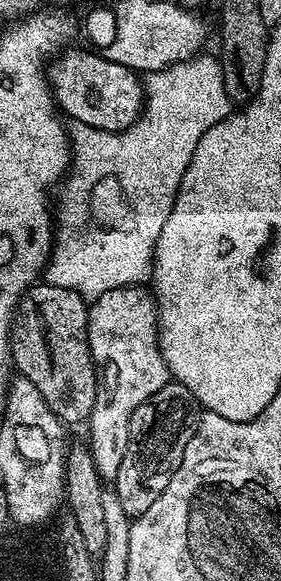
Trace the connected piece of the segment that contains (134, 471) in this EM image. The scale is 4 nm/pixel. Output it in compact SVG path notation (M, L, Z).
M178 382L161 386L153 398L133 410L133 418L129 422L129 446L125 446L121 470L117 470L117 478L113 481L113 491L127 516L134 518L145 514L145 510L161 498L165 486L169 486L169 478L173 478L173 474L177 474L177 466L181 466L185 446L189 446L189 438L193 438L197 430L200 415L199 403L191 391Z

